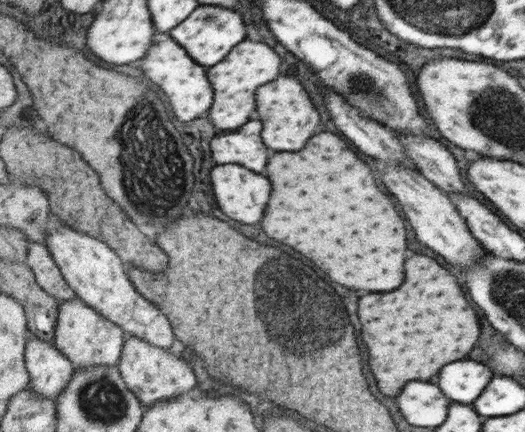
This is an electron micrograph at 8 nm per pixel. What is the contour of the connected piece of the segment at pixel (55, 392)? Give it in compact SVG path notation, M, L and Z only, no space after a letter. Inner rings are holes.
M31 334L26 355L33 388L58 401L74 381L75 364L55 341Z

